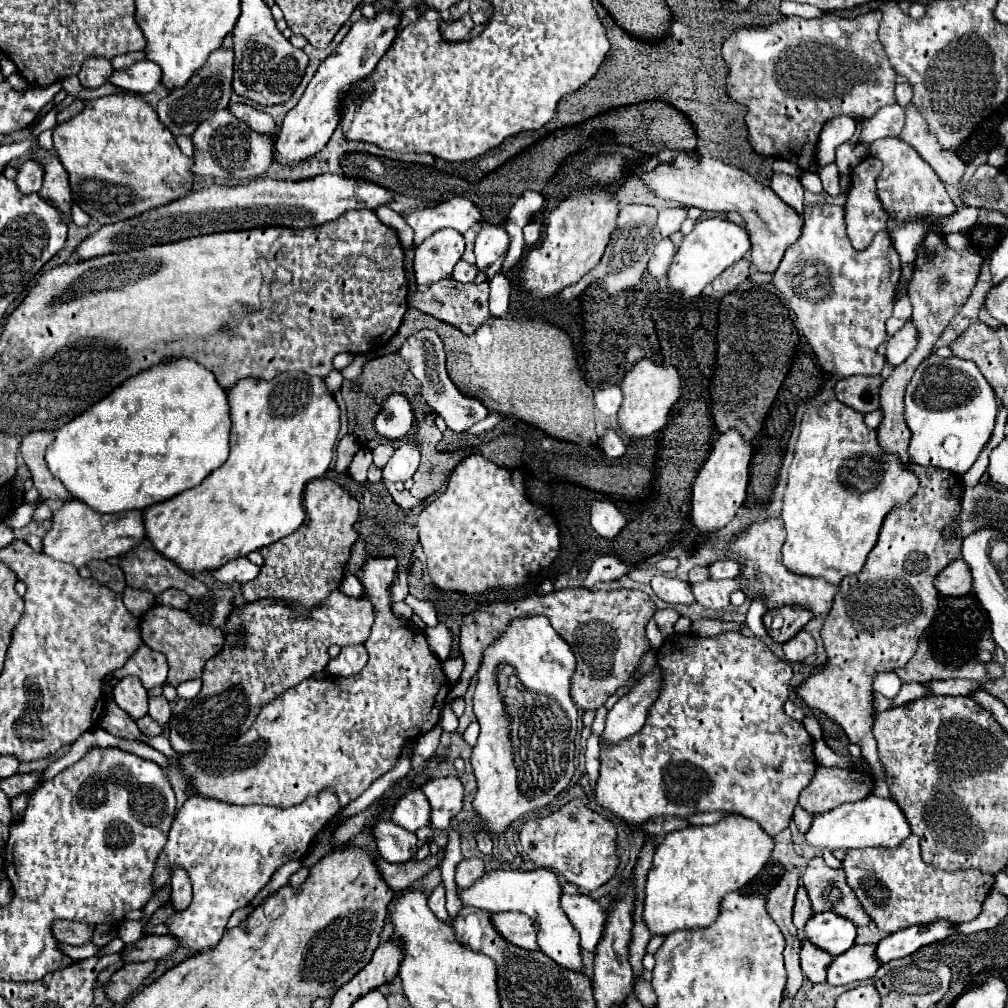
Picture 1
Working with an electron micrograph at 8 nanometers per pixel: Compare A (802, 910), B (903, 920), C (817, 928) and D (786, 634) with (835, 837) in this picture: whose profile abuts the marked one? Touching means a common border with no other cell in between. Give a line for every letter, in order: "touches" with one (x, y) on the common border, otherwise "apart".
A: apart
B: touches (879, 846)
C: apart
D: apart

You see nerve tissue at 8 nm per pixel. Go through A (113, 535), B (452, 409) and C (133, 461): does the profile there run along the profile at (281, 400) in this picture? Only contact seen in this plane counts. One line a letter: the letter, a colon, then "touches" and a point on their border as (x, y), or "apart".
A: touches (143, 525)
B: apart
C: touches (211, 471)

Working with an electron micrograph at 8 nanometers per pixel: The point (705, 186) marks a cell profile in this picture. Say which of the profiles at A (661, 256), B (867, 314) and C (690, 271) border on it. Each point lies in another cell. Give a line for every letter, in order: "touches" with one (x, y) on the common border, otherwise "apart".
A: apart
B: touches (792, 244)
C: touches (749, 237)

